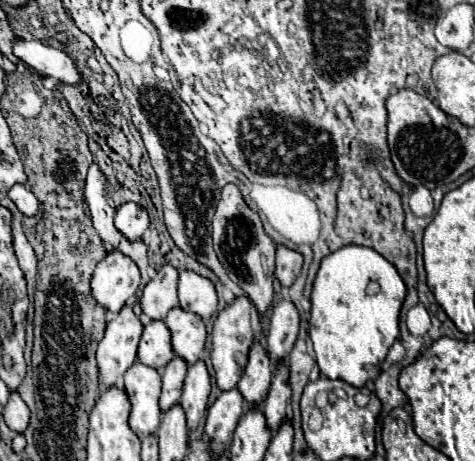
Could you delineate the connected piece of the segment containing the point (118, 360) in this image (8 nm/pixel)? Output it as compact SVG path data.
M123 306L111 322L107 322L105 338L97 348L97 364L103 386L115 386L131 364L137 362L137 344L143 324L131 306Z

